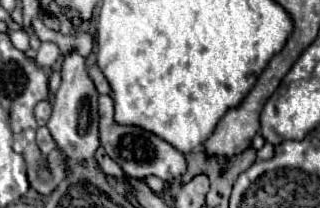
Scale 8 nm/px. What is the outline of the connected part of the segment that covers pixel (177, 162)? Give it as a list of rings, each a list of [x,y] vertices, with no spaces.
[[[100,96],[98,98],[100,104],[100,142],[106,150],[106,154],[132,178],[140,178],[144,180],[146,176],[154,174],[162,180],[172,180],[178,178],[180,174],[184,174],[186,170],[186,160],[184,154],[174,150],[168,142],[164,142],[162,138],[158,138],[156,134],[150,134],[142,128],[136,126],[118,126],[114,122],[114,102],[110,96]]]

